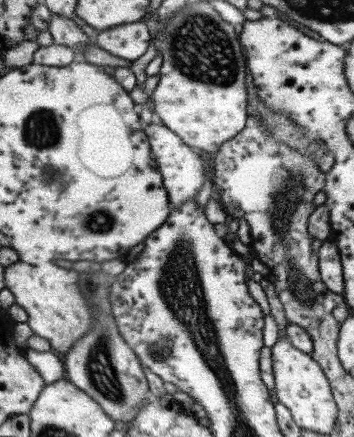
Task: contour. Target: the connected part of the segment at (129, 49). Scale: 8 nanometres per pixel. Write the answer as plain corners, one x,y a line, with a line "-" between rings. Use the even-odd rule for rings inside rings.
143,21
101,31
97,45
117,57
137,61
147,53
149,41
151,41
151,33

